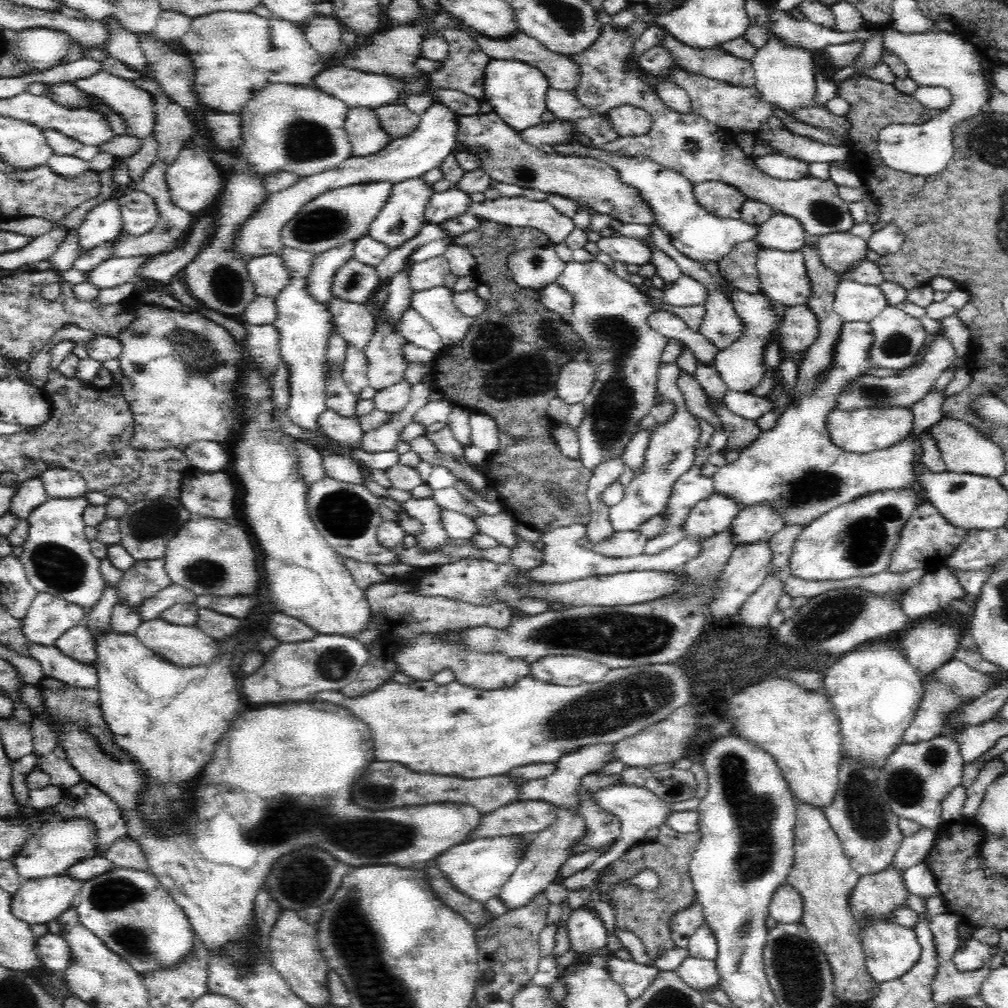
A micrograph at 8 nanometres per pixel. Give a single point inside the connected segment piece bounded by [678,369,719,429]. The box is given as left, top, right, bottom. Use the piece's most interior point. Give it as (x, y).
(695, 397)

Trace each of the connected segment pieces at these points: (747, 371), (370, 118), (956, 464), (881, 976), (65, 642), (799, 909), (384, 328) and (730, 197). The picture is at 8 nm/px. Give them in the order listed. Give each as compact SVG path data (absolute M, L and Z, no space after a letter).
M728 290L729 303L732 305L733 314L741 326L741 336L732 342L728 348L719 350L715 356L714 367L732 391L748 390L764 382L766 378L766 354L768 348L775 344L776 332L784 322L784 314L778 312L778 306L765 293L752 294L737 290Z
M349 107L345 116L344 128L354 147L354 155L364 156L378 152L390 141L388 129L382 125L378 109L374 107Z
M942 417L935 425L928 428L928 436L939 450L943 463L949 472L956 474L974 474L985 478L998 479L1006 474L1004 449L980 431L976 425L962 419Z
M878 922L874 926L862 926L864 929L864 949L866 949L867 966L870 975L882 982L902 978L923 960L922 944L914 930L900 926L898 922Z
M84 624L70 628L55 644L68 658L83 666L95 667L98 661L98 637Z
M790 884L782 886L770 904L770 914L782 924L800 924L804 910L804 897Z
M379 278L378 286L372 293L372 296L367 301L367 306L371 308L373 313L375 327L370 336L370 342L365 348L365 354L369 360L367 370L367 379L369 385L376 390L384 388L385 386L394 384L399 381L408 368L407 352L405 352L411 345L409 341L403 336L402 329L399 327L399 321L394 321L394 317L388 315L388 304L390 304L390 294L392 278Z
M721 180L695 184L694 192L704 208L722 218L741 219L743 209L750 200L736 185Z

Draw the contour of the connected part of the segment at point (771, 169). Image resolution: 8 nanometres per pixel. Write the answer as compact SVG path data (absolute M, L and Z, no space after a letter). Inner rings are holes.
M770 153L754 157L754 161L766 174L780 180L800 180L814 177L814 174L810 172L810 164L785 156Z

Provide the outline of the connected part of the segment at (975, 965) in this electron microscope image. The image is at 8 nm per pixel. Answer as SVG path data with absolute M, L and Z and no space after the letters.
M976 938L970 939L963 947L958 947L954 963L959 970L981 970L1000 954L1000 943L990 943Z

